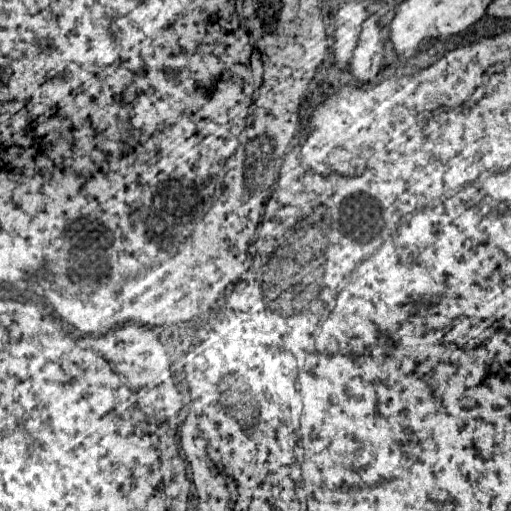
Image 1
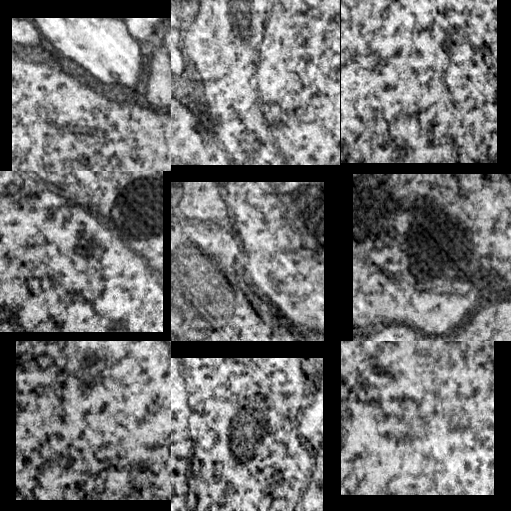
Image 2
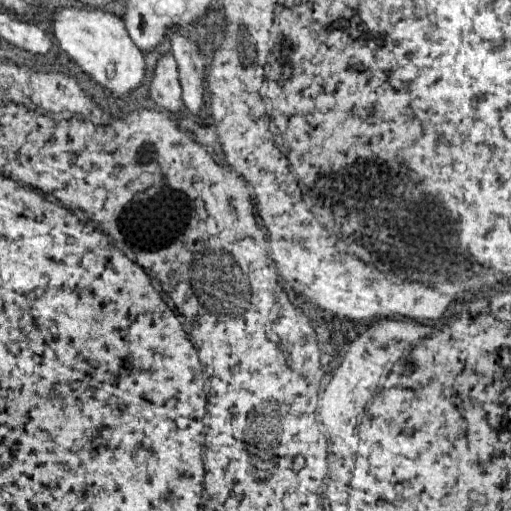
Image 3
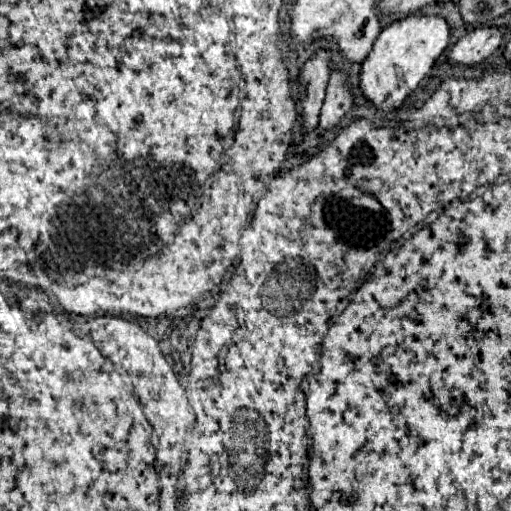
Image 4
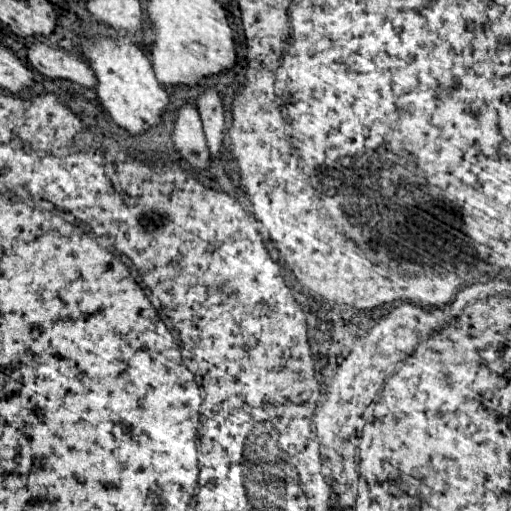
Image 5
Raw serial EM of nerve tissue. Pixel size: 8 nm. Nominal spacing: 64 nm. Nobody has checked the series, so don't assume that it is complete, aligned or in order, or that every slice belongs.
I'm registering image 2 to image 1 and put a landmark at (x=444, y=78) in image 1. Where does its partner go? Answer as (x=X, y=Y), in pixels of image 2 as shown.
(x=78, y=95)

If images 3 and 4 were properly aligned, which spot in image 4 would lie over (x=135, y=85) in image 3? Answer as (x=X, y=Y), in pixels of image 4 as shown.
(x=375, y=85)

